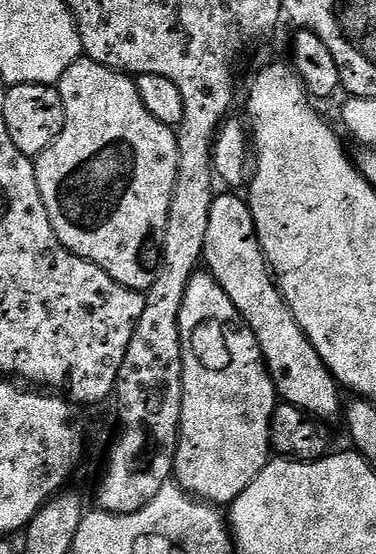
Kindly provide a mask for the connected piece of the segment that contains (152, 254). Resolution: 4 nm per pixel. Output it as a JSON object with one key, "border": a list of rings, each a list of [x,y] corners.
{"border":[[[82,57],[74,61],[67,69],[67,73],[63,73],[63,77],[55,86],[63,97],[65,124],[56,141],[44,153],[36,156],[35,159],[37,184],[39,185],[39,193],[43,197],[43,205],[47,209],[47,217],[55,229],[58,241],[67,250],[87,261],[91,261],[95,265],[99,265],[99,269],[103,269],[103,273],[107,273],[107,277],[111,277],[119,285],[123,285],[132,291],[144,293],[149,290],[151,281],[155,281],[157,266],[161,263],[161,233],[167,225],[167,213],[171,209],[171,197],[175,189],[175,177],[179,165],[176,130],[155,121],[155,117],[151,117],[151,113],[147,113],[147,109],[139,97],[137,84],[130,76],[99,65],[94,59]]]}

